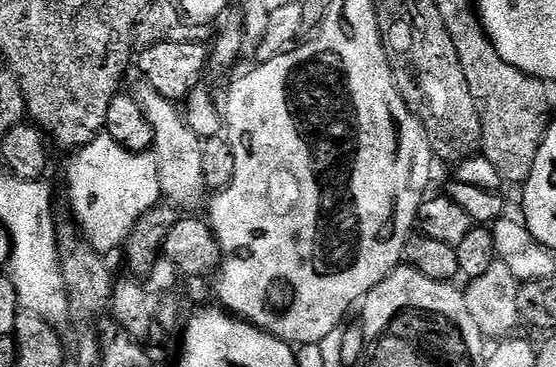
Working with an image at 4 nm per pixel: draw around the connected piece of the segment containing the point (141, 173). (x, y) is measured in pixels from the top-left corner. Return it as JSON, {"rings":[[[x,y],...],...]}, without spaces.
{"rings":[[[105,132],[89,146],[81,146],[73,158],[76,159],[68,166],[71,217],[96,251],[119,251],[130,237],[137,220],[161,201],[156,155],[127,150]]]}

